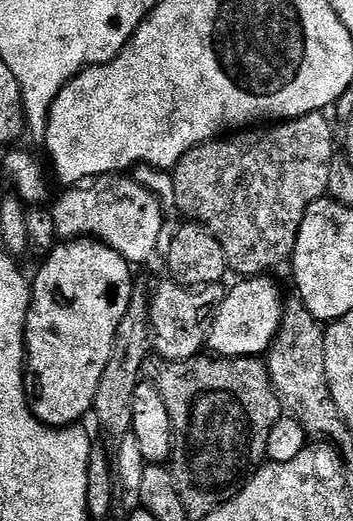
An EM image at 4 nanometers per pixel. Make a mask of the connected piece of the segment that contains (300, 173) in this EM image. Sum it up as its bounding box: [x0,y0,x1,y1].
[172,112,336,279]

